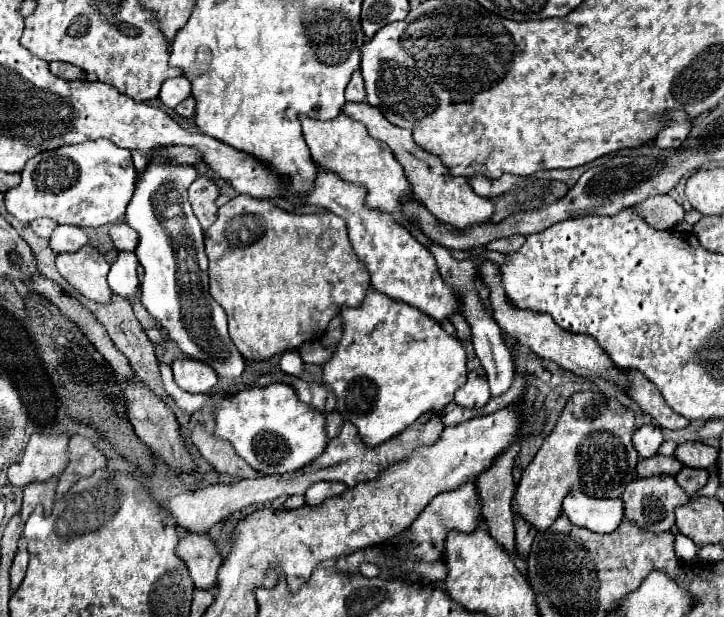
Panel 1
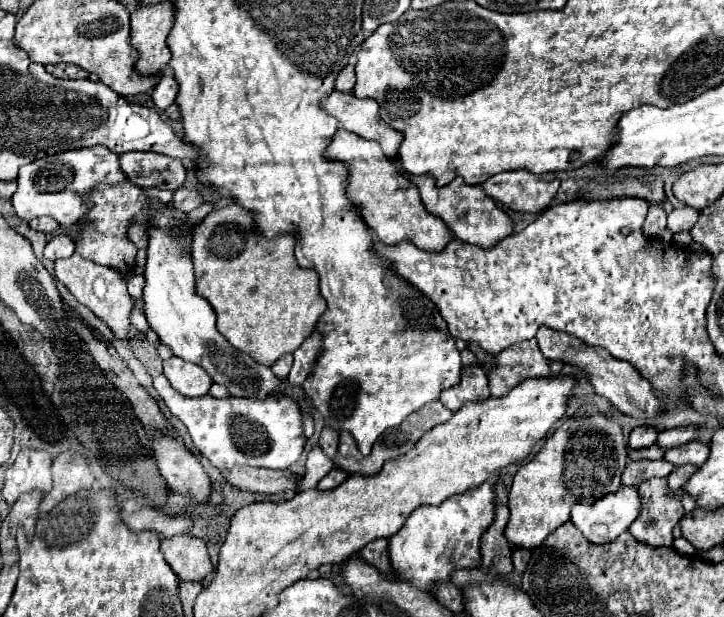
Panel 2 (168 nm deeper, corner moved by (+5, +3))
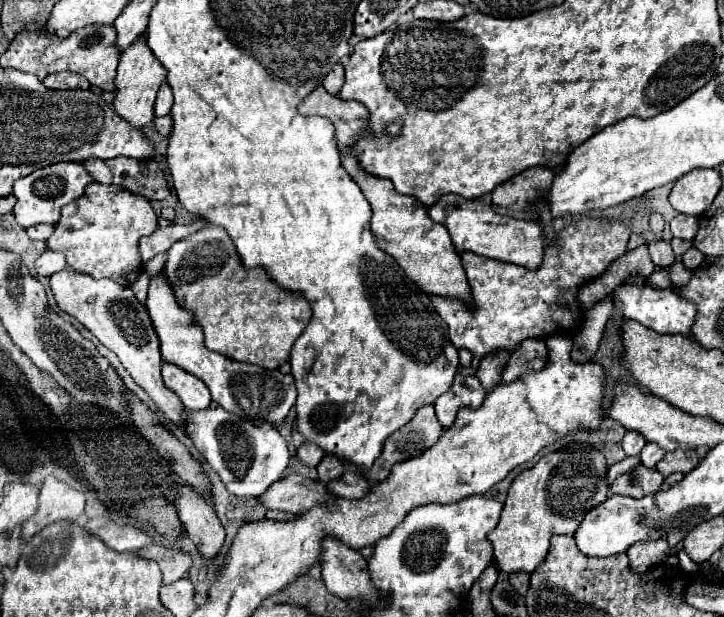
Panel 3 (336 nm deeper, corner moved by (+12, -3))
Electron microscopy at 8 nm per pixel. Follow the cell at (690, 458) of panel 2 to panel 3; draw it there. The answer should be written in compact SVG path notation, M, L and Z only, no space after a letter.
M674 450L674 452L666 452L666 456L656 464L656 470L664 476L670 476L672 472L688 474L690 470L696 468L698 462L700 458L696 450Z

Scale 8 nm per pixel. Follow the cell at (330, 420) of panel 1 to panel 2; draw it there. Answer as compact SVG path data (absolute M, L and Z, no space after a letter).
M323 428L321 436L319 436L319 444L323 448L323 452L333 458L335 456L335 450L337 450L337 442L339 442L339 432L333 430L333 428Z

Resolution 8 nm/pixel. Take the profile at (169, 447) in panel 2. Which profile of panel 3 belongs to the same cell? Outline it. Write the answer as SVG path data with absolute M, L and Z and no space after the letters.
M180 486L178 496L180 498L176 500L176 510L180 514L186 534L192 538L204 558L216 558L222 550L226 532L214 508L190 486Z

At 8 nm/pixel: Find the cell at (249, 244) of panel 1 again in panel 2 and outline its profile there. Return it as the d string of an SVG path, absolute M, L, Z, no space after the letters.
M227 204L215 208L193 228L193 264L197 292L213 306L217 314L219 332L241 352L249 354L263 366L275 364L287 352L295 352L301 342L315 330L317 320L325 312L325 298L319 294L319 276L311 268L301 268L293 256L295 236L279 234L269 240L255 228L253 212L247 212L239 204Z

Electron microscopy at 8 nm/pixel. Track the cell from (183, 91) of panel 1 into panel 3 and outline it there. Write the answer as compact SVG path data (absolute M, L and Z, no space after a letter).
M164 82L158 90L158 98L156 98L156 116L168 116L170 114L170 108L172 108L172 90L170 86Z

